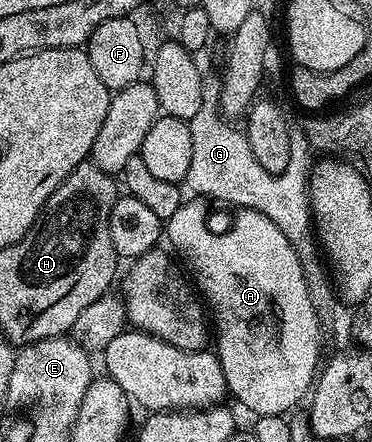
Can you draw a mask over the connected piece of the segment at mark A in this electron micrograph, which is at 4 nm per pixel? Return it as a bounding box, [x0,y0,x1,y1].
[175,208,322,415]

